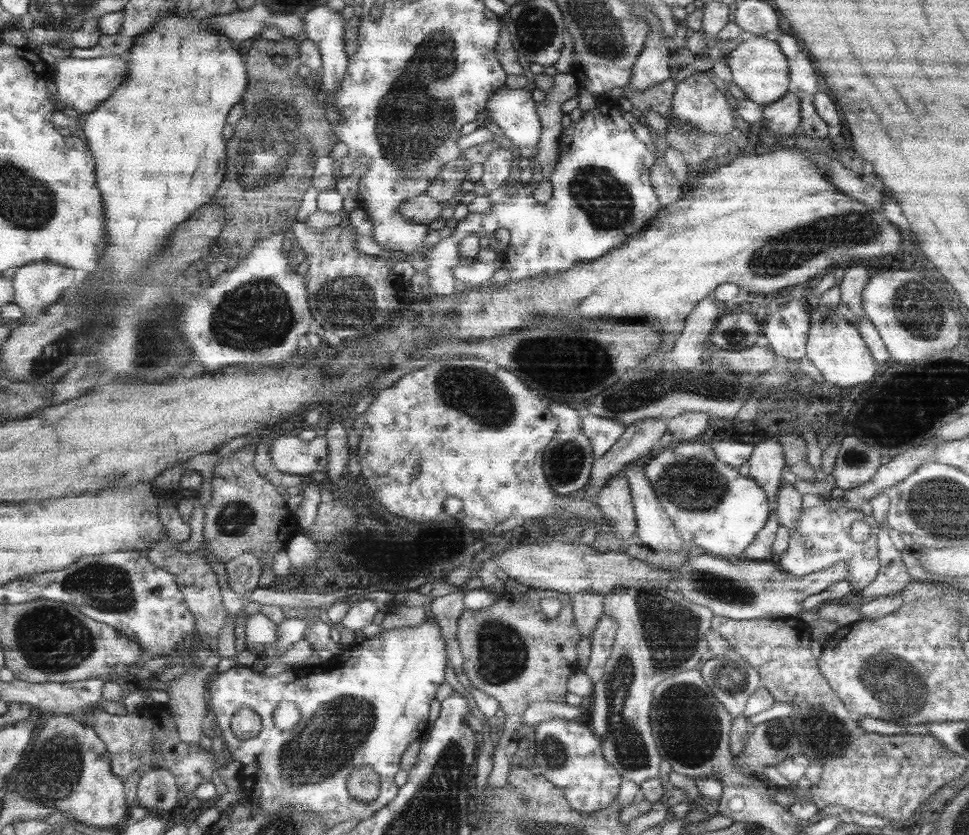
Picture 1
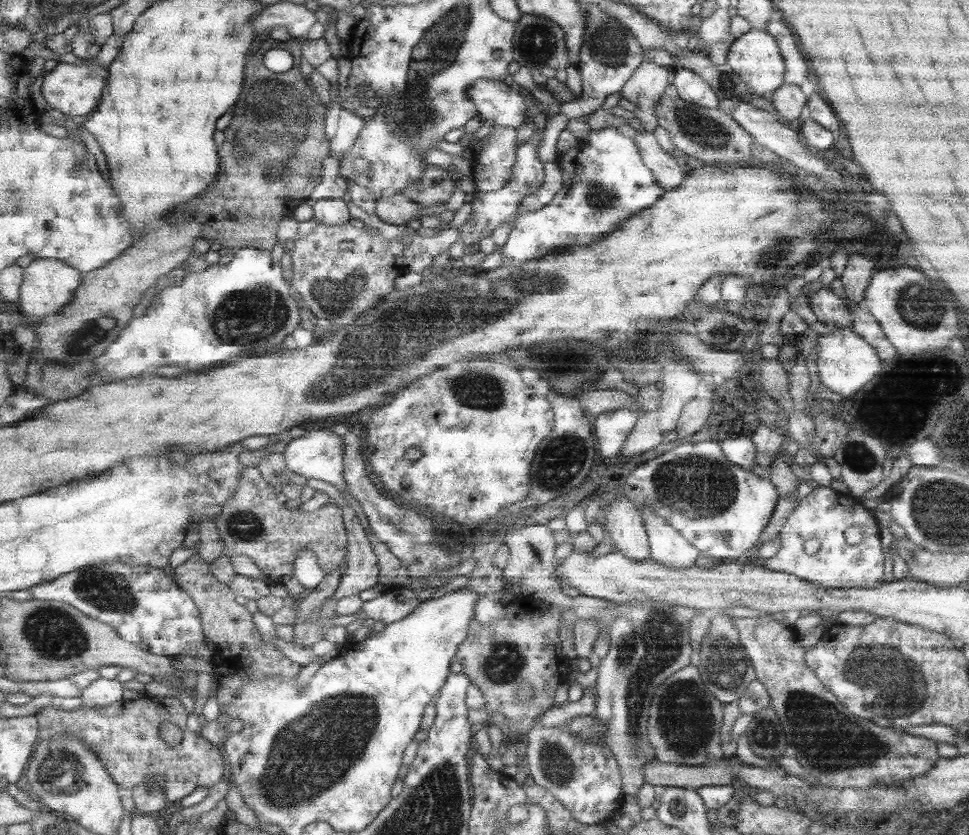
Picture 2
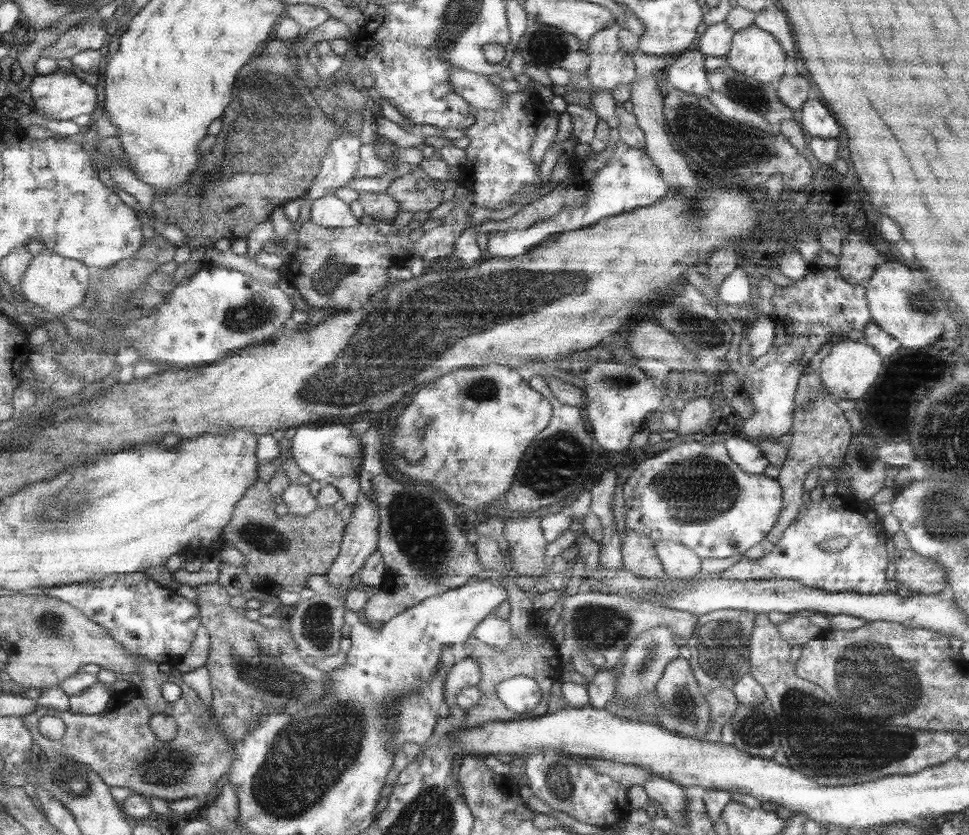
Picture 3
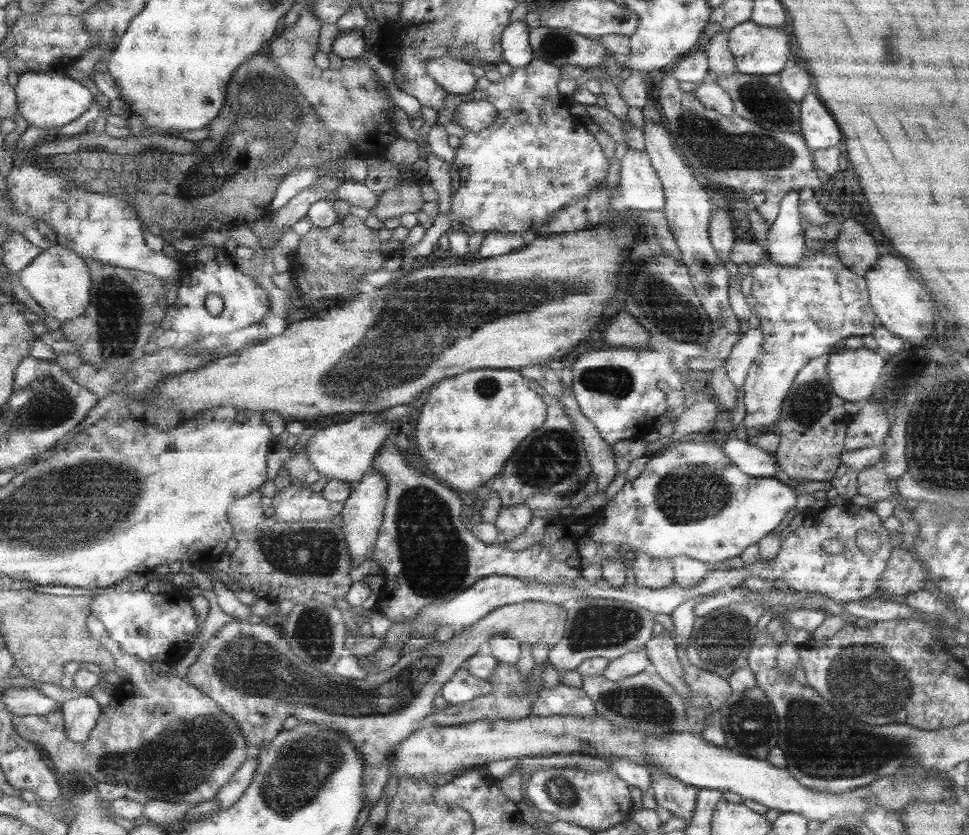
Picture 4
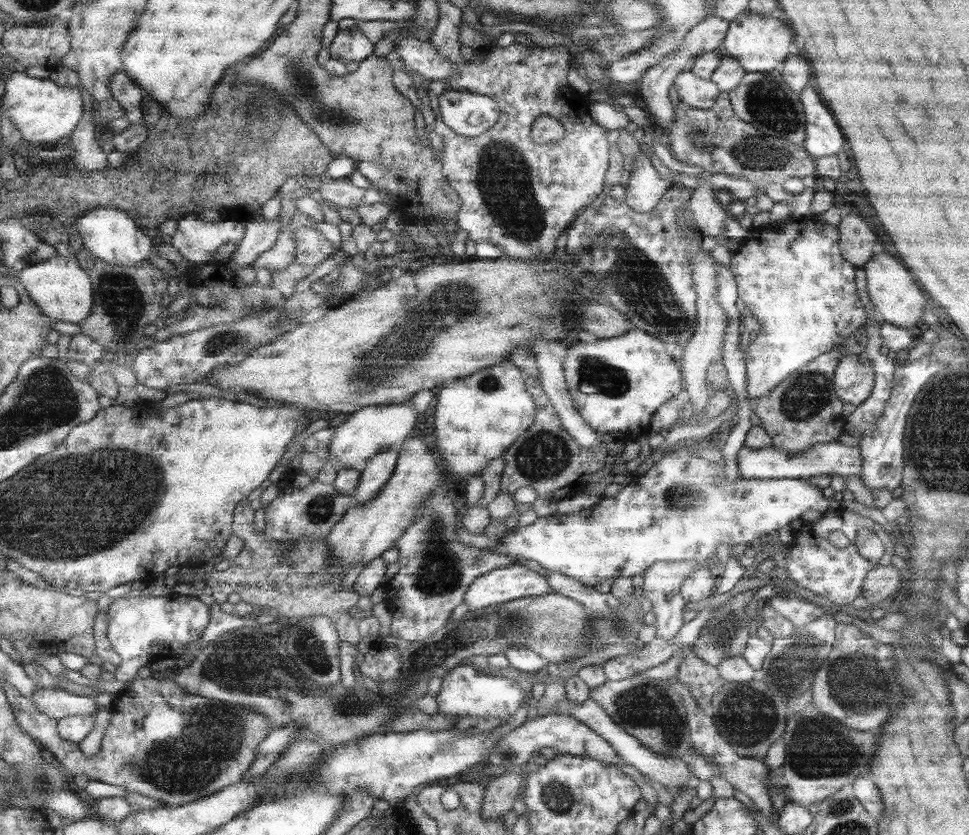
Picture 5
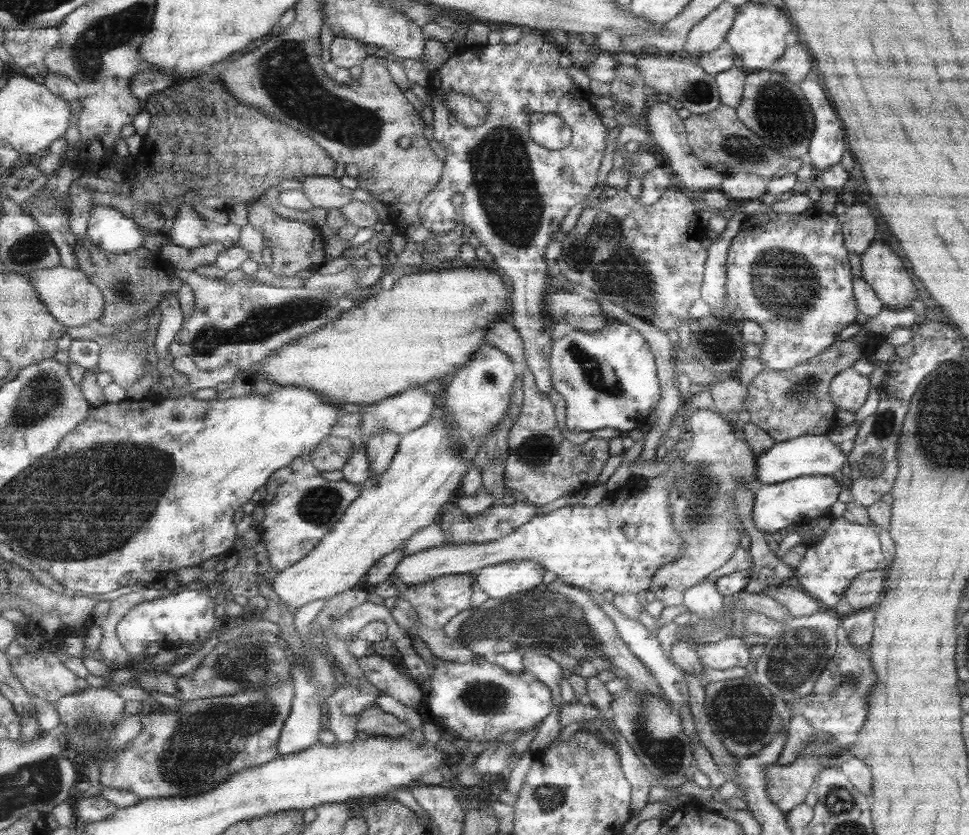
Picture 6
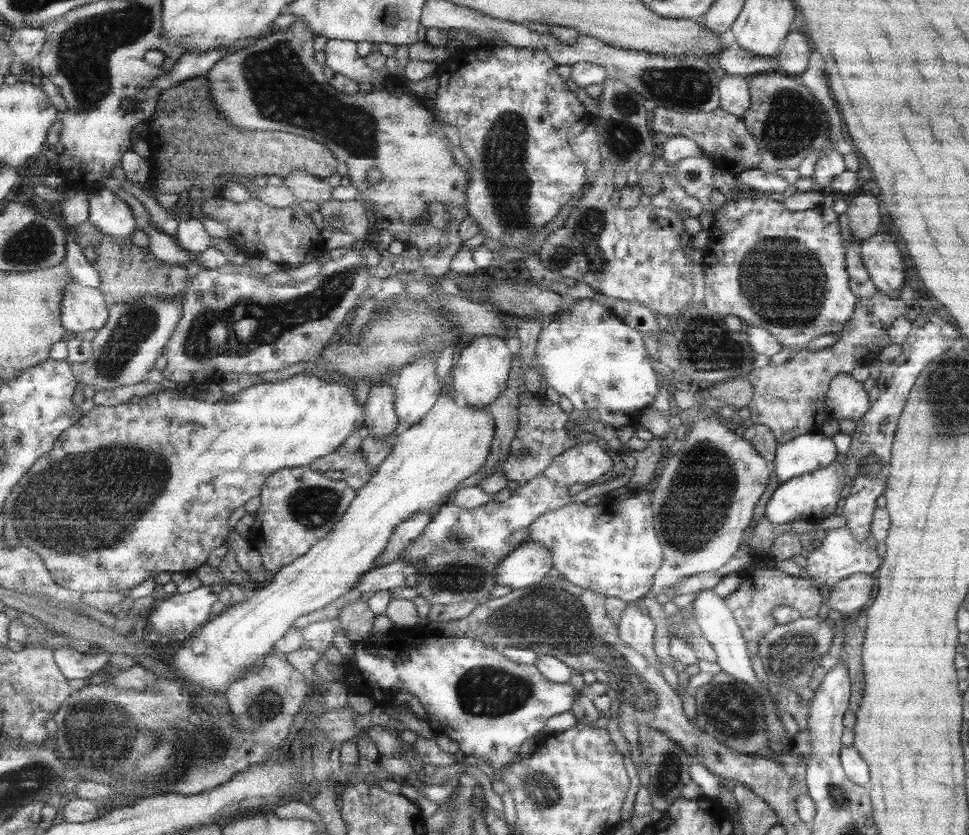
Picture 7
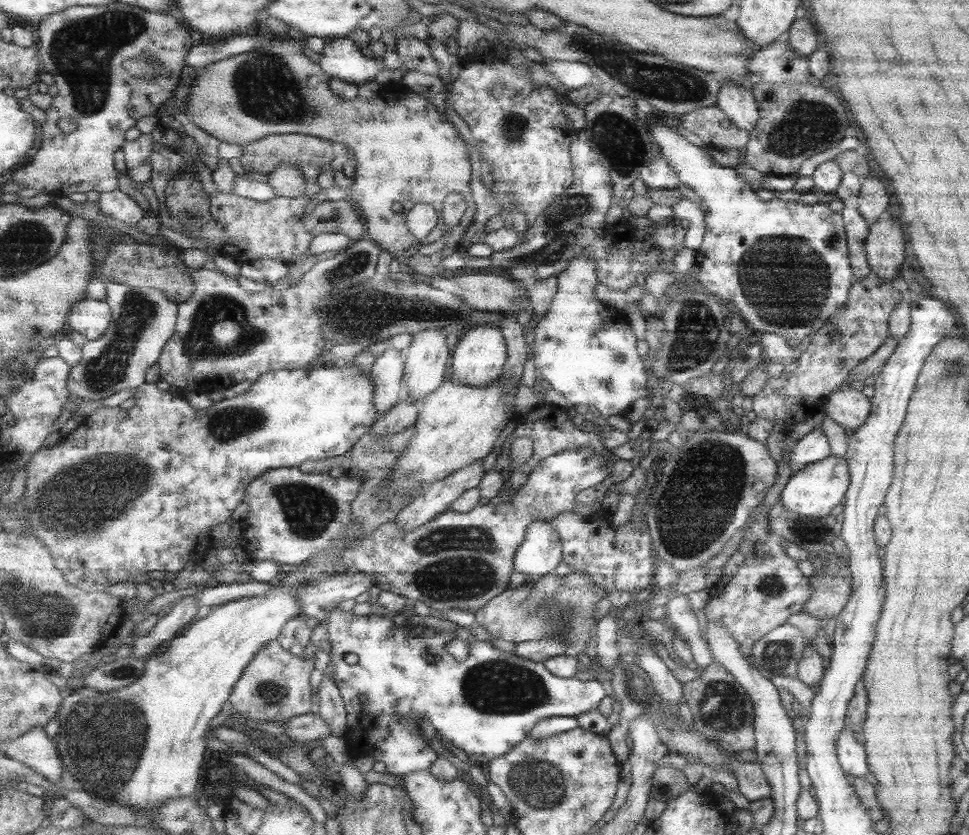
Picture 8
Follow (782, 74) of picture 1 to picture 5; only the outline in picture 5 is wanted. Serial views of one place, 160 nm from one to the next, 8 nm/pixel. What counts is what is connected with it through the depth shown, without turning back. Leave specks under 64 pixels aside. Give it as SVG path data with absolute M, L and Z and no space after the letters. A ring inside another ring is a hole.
M745 11L735 20L728 22L728 29L720 45L720 53L733 57L745 73L765 72L778 69L779 64L785 60L787 46L793 40L791 30L773 16L761 16Z

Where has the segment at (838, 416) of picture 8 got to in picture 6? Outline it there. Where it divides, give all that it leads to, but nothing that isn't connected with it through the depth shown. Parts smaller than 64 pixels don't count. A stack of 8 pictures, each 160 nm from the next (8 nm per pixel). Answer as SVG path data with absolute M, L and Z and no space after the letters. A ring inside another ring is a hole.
M851 366L831 379L828 395L836 409L854 413L866 401L869 387L869 379Z

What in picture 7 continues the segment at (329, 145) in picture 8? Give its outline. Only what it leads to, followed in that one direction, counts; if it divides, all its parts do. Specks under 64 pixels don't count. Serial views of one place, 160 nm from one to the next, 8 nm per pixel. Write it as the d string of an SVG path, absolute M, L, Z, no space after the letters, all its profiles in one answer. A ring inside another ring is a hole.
M206 75L164 90L148 126L149 160L153 159L157 184L164 193L185 196L195 186L205 192L209 201L215 199L215 192L223 192L227 181L248 184L253 176L275 174L284 178L295 171L327 178L333 176L339 166L338 158L326 144L306 136L283 131L244 130L229 124L213 102Z

